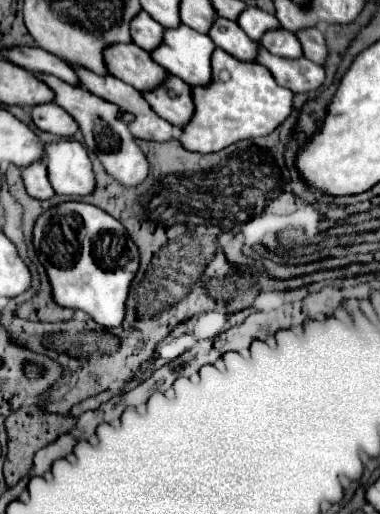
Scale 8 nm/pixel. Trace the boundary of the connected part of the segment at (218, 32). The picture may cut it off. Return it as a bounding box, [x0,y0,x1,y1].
[209,18,259,62]

